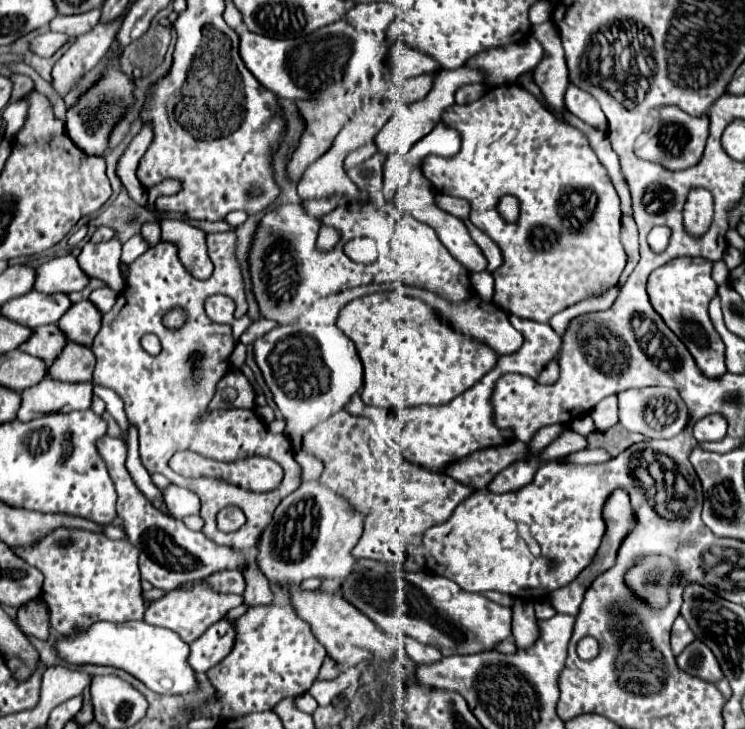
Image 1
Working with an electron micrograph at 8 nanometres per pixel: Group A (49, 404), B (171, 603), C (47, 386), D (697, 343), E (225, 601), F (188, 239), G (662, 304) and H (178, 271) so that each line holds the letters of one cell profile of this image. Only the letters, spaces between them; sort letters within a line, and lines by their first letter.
A C
B E
D G
F
H

